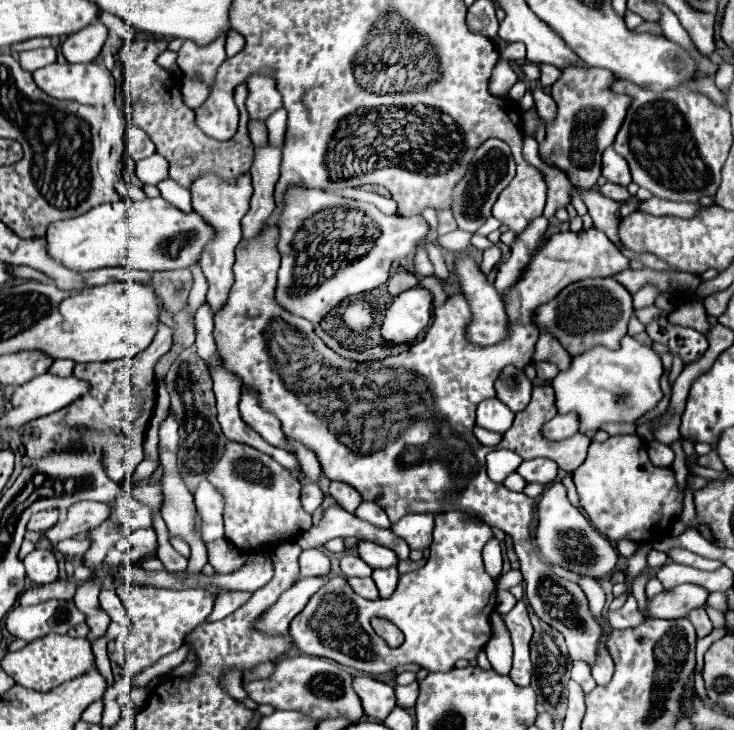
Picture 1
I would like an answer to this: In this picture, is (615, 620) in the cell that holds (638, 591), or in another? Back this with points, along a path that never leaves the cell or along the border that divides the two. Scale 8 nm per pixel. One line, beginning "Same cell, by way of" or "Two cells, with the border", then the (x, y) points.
Two cells, with the border (631, 593), (633, 594), (634, 598), (636, 598), (638, 608), (640, 612), (643, 614), (643, 616), (645, 616), (646, 620)

